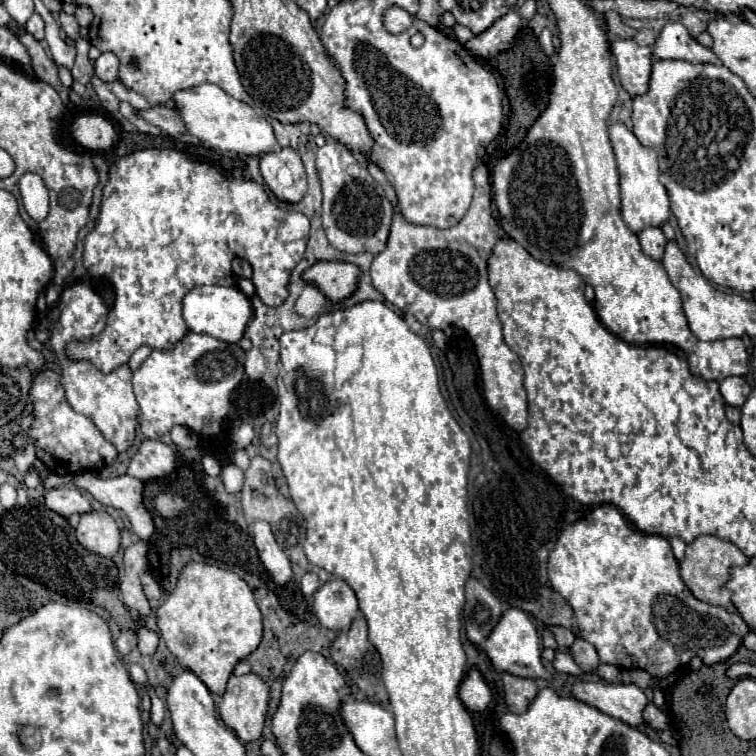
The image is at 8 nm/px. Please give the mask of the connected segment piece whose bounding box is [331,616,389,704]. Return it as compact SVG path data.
M357 616L347 632L337 634L337 638L331 646L331 658L339 666L343 666L343 670L351 676L351 680L359 686L361 692L365 692L365 696L371 702L377 702L377 704L387 704L389 702L387 690L381 682L381 658L379 658L379 652L375 650L375 646L367 638L367 622L365 622L363 616Z

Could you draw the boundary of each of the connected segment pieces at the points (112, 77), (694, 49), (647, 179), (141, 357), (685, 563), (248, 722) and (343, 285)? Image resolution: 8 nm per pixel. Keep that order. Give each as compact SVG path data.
M103 52L95 62L95 74L103 82L119 80L119 58L113 52Z
M667 22L661 34L657 36L657 42L653 46L653 58L673 58L673 60L687 60L693 64L707 64L717 62L717 56L701 46L695 38L689 36L687 28L681 22Z
M621 122L609 124L609 138L613 144L617 170L619 170L619 188L621 188L621 214L625 224L639 232L645 226L661 226L669 218L669 198L665 186L659 182L657 152L649 146L643 146L637 136Z
M141 346L133 356L131 356L131 360L129 360L129 368L135 372L135 370L139 370L139 366L145 362L145 358L151 354L151 348L147 348L147 346Z
M697 536L691 544L687 544L685 558L679 562L679 574L687 588L703 602L723 606L727 610L735 610L731 604L731 594L725 588L725 582L729 580L729 568L731 566L743 566L747 562L747 556L733 544L719 536Z
M255 672L243 674L243 676L231 676L227 682L227 690L221 698L219 704L219 714L221 720L233 730L237 732L237 738L243 742L253 742L257 738L261 738L261 730L265 726L265 718L267 718L267 708L269 708L269 700L271 700L271 692L269 692L269 684Z
M317 262L305 272L305 280L313 282L329 300L341 300L357 288L359 268L347 262Z

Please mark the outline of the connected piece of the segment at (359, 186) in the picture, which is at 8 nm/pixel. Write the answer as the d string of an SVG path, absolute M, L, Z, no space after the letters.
M327 142L317 150L317 172L323 186L323 228L327 240L347 254L379 254L389 236L393 208L381 184L377 184L367 172L367 164L345 144Z

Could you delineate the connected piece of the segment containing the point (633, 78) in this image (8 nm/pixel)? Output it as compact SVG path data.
M609 40L609 52L615 58L617 78L631 94L645 94L651 74L651 48L639 46L635 40Z

